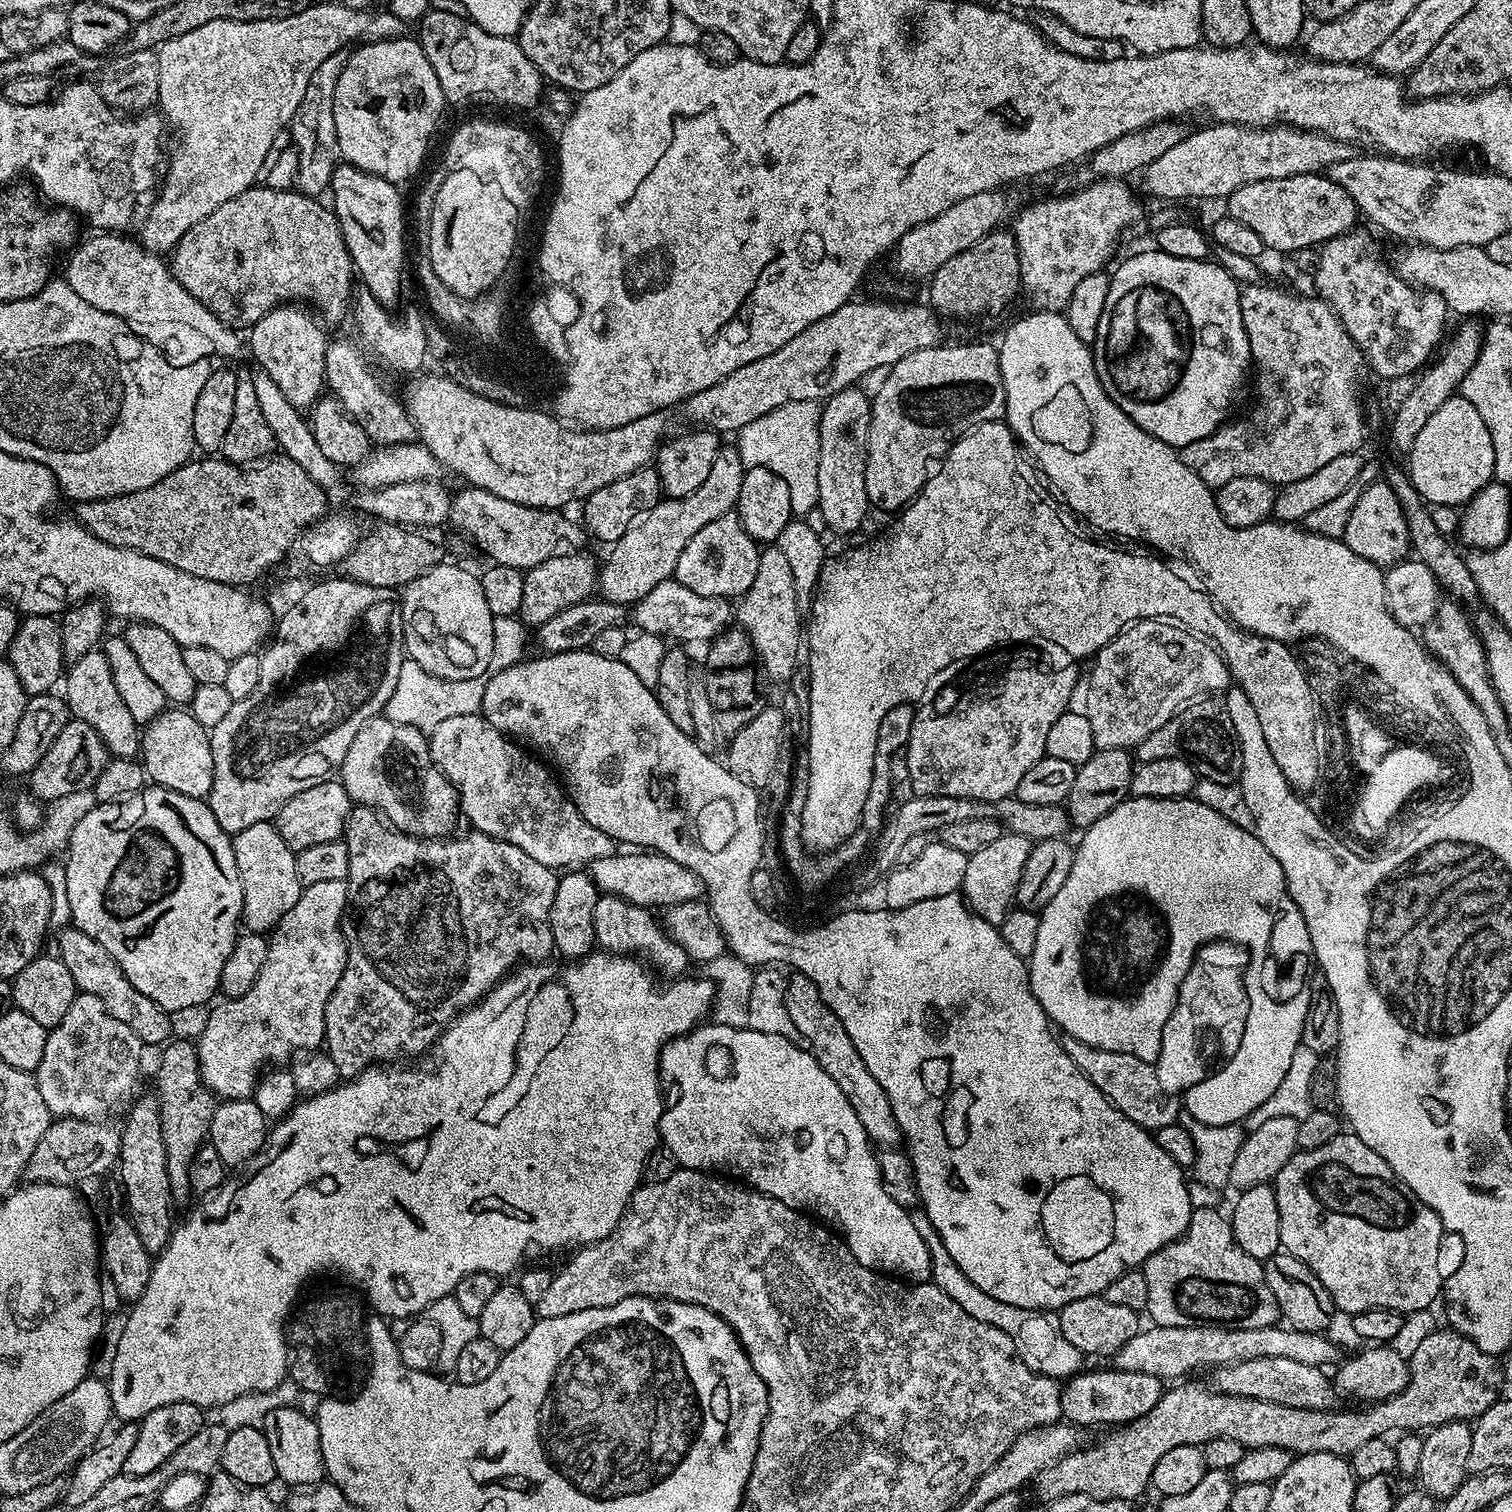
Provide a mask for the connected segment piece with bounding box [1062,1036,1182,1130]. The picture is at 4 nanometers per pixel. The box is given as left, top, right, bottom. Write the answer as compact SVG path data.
M1064 1036L1062 1040L1064 1052L1070 1054L1074 1066L1102 1090L1104 1097L1111 1102L1130 1122L1149 1130L1177 1123L1182 1104L1175 1095L1162 1090L1161 1083L1153 1065L1142 1058L1134 1058L1134 1054L1122 1054L1114 1050L1098 1050L1094 1046L1086 1046L1086 1042L1078 1042L1072 1036Z

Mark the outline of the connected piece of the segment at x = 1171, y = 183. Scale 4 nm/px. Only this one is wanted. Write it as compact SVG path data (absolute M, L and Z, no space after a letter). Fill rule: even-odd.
M1212 122L1209 128L1189 131L1178 146L1166 150L1166 154L1154 158L1140 169L1139 191L1145 197L1157 196L1160 202L1188 200L1197 196L1200 200L1226 198L1238 186L1250 182L1262 182L1270 178L1290 178L1307 172L1323 173L1334 162L1346 162L1354 154L1353 145L1336 140L1324 132L1309 132L1307 128L1273 126L1248 128L1245 124L1221 124Z

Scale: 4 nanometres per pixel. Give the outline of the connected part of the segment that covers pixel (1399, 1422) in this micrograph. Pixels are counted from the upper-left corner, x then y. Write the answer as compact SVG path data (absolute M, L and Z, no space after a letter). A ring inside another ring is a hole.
M1451 1330L1431 1332L1408 1360L1407 1386L1398 1394L1373 1403L1371 1406L1357 1407L1360 1408L1357 1412L1278 1406L1274 1402L1262 1402L1258 1398L1242 1398L1218 1392L1207 1383L1204 1385L1180 1382L1165 1391L1158 1406L1154 1406L1150 1414L1109 1431L1112 1433L1105 1440L1100 1440L1089 1448L1080 1446L1074 1452L1067 1452L1061 1460L1055 1460L1053 1464L1046 1466L1034 1479L1037 1496L1035 1499L1047 1502L1070 1494L1086 1494L1090 1498L1099 1500L1136 1502L1144 1491L1149 1491L1154 1466L1158 1466L1158 1458L1162 1458L1162 1454L1174 1450L1174 1446L1190 1446L1191 1444L1202 1446L1210 1442L1210 1438L1234 1438L1234 1442L1242 1442L1246 1450L1258 1446L1282 1446L1287 1452L1293 1454L1329 1452L1335 1456L1350 1458L1354 1450L1366 1446L1370 1438L1387 1437L1392 1434L1388 1432L1396 1431L1396 1434L1403 1434L1409 1430L1431 1430L1439 1424L1455 1420L1465 1422L1475 1420L1500 1398L1497 1390L1502 1382L1502 1374L1498 1364L1500 1362L1497 1357L1479 1351L1478 1346L1474 1346L1474 1342L1470 1342L1470 1338L1462 1334Z

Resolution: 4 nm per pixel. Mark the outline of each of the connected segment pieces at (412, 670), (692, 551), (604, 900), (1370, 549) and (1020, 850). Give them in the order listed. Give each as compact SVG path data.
M404 659L402 670L398 674L398 686L394 686L394 694L384 707L383 715L390 722L402 726L414 726L425 734L431 733L438 722L446 722L446 718L458 718L458 714L477 714L484 697L483 679L478 680L443 680L418 666L418 662Z
M730 511L702 526L686 542L678 558L674 579L686 586L686 590L694 590L694 594L702 594L706 598L739 598L754 586L760 554L757 541L746 534L735 511Z
M611 894L601 895L598 906L594 906L594 934L597 945L603 951L613 954L639 954L661 977L683 977L687 973L684 971L690 967L686 950L682 950L682 946L678 946L678 942L668 935L663 923L652 916L655 915L642 906L634 906Z
M1377 482L1362 490L1362 498L1358 498L1354 511L1350 513L1350 522L1346 522L1343 541L1354 554L1373 560L1384 570L1400 563L1409 555L1408 527L1404 511L1388 483Z
M1005 831L996 841L990 842L990 846L978 850L968 858L962 899L974 915L997 926L1004 921L1006 914L1011 912L1014 907L1018 882L1022 878L1022 866L1026 866L1026 858L1030 854L1032 846L1033 841L1022 838L1022 834Z

